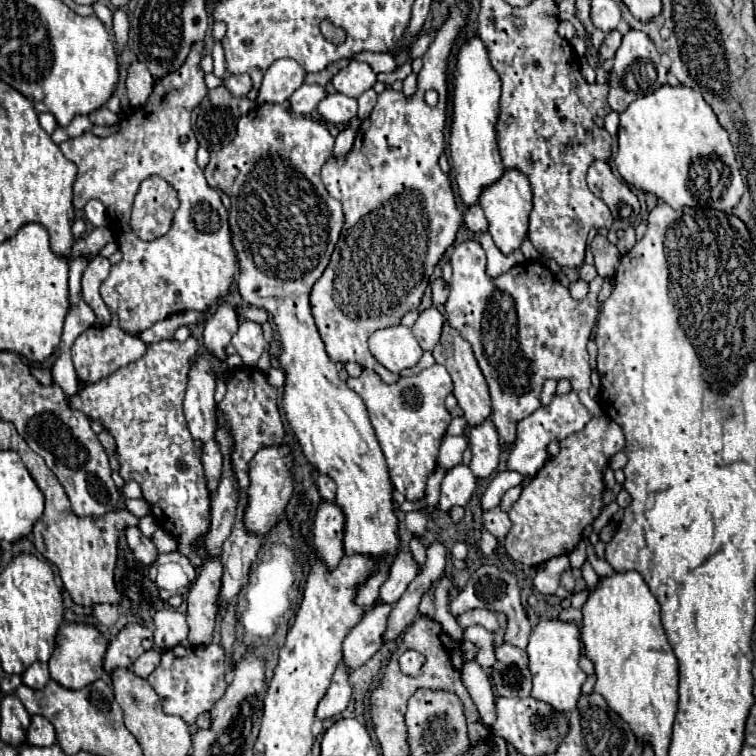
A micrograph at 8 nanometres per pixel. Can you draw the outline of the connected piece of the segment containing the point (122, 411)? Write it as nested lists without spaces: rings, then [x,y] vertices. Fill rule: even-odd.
[[[189,337],[187,341],[179,343],[175,339],[159,341],[149,345],[147,355],[137,359],[135,363],[129,363],[125,367],[119,367],[113,375],[107,379],[101,379],[99,383],[85,385],[79,393],[69,397],[71,407],[83,411],[89,419],[103,421],[105,429],[115,437],[117,441],[117,453],[121,463],[121,477],[125,481],[137,481],[143,489],[145,501],[151,505],[151,511],[157,519],[157,525],[165,531],[173,531],[177,541],[177,551],[189,557],[193,567],[201,567],[201,555],[197,553],[199,541],[207,529],[209,529],[209,489],[207,479],[203,473],[201,463],[201,447],[203,443],[191,437],[191,431],[187,427],[187,421],[183,417],[183,395],[187,387],[187,375],[191,369],[191,363],[197,355],[197,341]],[[183,461],[189,465],[187,471],[179,471],[177,463]]]

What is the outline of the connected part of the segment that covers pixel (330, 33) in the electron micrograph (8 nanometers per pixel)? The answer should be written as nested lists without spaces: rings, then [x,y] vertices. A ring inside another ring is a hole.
[[[323,21],[323,23],[321,23],[321,33],[323,33],[323,37],[325,37],[327,41],[331,41],[331,43],[335,43],[335,45],[341,45],[341,43],[345,41],[345,31],[343,31],[341,27],[331,25],[329,21]]]

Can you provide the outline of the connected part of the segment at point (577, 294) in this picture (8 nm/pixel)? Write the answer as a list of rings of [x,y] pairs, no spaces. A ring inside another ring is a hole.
[[[577,279],[577,281],[573,281],[573,283],[569,285],[569,293],[571,293],[571,297],[573,297],[575,301],[585,299],[587,291],[589,291],[589,285],[587,285],[583,279]]]

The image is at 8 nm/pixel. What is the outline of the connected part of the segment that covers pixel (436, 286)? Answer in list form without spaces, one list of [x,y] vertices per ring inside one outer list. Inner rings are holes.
[[[439,277],[433,281],[433,303],[437,305],[443,305],[447,301],[447,295],[449,295],[449,287],[447,283]]]

